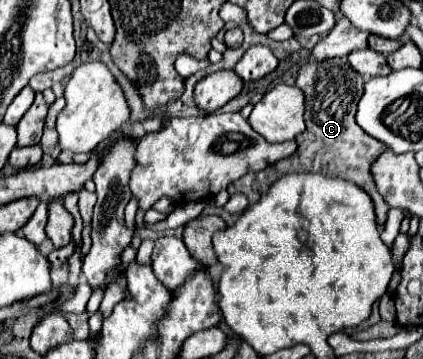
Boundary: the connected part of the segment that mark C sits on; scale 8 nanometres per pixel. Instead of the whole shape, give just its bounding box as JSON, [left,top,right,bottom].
[228,58,388,226]

